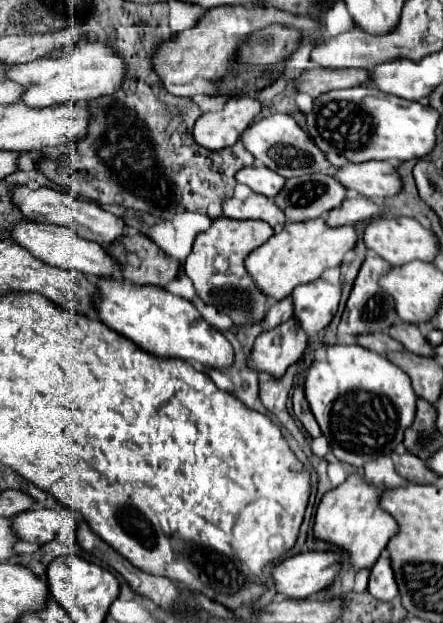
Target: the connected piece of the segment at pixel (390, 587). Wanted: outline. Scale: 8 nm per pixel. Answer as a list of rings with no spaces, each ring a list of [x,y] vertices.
[[[384,553],[372,567],[370,571],[370,581],[368,581],[368,591],[382,601],[390,601],[398,595],[398,585],[392,573],[392,565],[388,561],[388,555]]]

